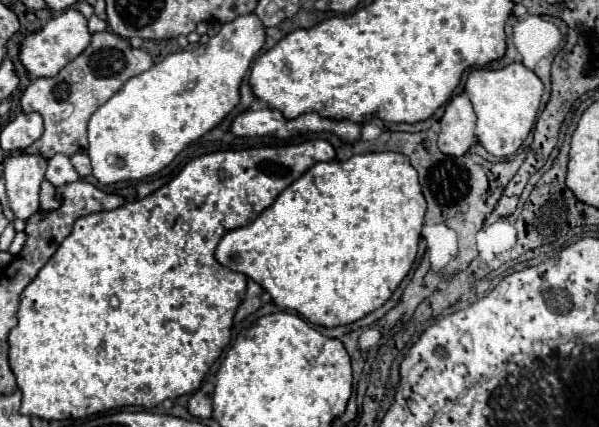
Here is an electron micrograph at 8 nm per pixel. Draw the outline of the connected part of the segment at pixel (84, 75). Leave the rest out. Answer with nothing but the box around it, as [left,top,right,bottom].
[21,32,153,158]

